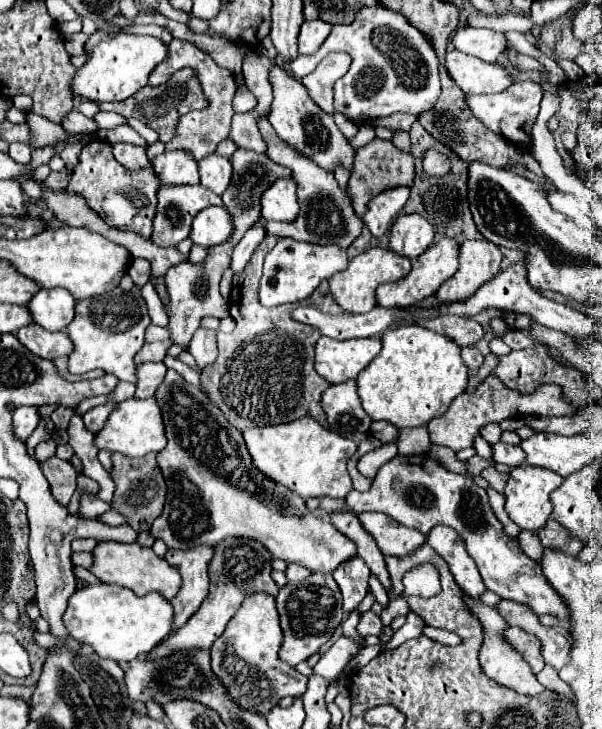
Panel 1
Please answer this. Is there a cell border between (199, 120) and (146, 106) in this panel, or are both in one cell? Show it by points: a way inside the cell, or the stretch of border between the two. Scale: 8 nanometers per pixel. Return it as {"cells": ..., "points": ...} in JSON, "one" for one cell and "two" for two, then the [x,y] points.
{"cells":"two","points":[[198,79],[201,82],[204,94],[209,100],[209,106],[206,109],[191,111],[188,114],[182,115],[179,119],[176,137],[164,144]]}

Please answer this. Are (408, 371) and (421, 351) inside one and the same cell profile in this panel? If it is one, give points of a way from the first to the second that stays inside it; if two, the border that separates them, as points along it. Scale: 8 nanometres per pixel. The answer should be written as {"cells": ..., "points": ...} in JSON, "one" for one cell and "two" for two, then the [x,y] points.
{"cells":"one","points":[[419,364]]}

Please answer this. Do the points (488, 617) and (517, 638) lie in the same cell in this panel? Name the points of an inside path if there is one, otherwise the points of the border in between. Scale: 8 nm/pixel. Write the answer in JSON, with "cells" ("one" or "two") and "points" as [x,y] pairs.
{"cells":"two","points":[[508,626],[503,631],[503,637],[515,651],[518,651],[523,656],[523,659],[531,667],[532,672],[536,674]]}

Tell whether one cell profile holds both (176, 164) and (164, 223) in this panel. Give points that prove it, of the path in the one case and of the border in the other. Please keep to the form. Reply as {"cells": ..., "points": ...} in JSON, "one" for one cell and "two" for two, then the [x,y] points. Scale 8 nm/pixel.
{"cells":"two","points":[[161,187],[176,188],[176,186],[193,186],[200,184]]}

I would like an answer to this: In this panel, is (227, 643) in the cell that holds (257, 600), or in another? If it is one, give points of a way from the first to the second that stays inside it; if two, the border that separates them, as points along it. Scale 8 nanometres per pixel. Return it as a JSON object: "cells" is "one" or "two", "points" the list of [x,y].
{"cells":"one","points":[[254,631]]}

